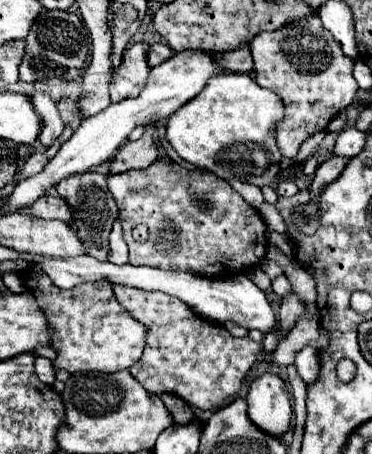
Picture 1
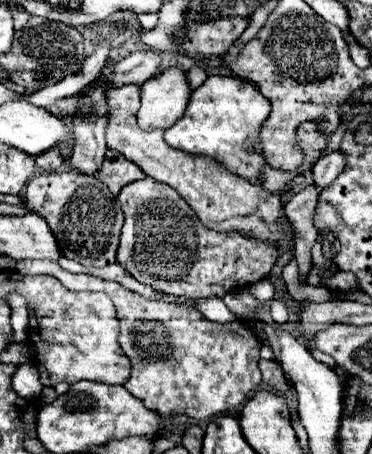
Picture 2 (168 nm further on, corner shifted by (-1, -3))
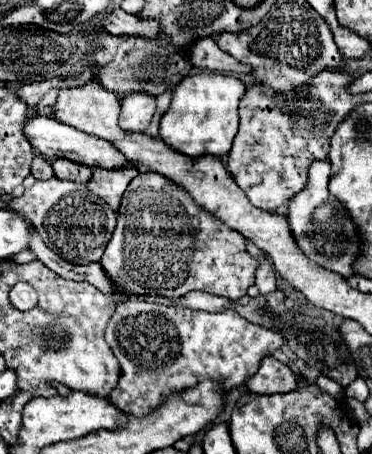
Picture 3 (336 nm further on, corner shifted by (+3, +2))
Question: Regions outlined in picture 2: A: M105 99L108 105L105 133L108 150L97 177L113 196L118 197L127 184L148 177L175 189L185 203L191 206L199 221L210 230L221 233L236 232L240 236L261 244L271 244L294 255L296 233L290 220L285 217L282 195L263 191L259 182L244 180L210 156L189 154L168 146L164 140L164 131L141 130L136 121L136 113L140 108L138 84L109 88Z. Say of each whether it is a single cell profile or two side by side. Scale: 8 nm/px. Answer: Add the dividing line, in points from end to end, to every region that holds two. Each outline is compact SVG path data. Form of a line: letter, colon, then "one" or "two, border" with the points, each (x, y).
A: two, border (108, 149), (114, 149), (122, 153), (146, 176)

